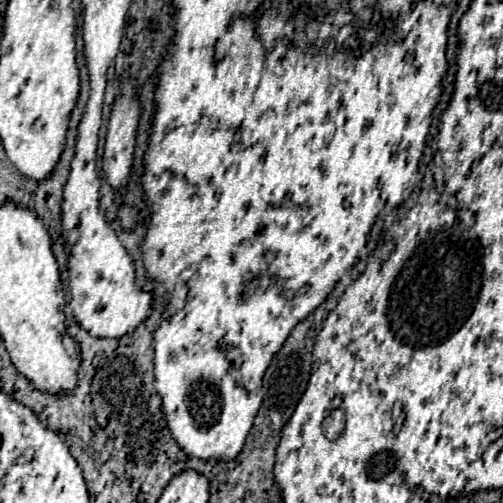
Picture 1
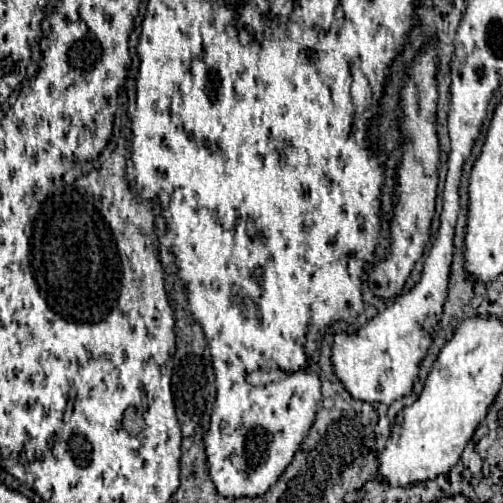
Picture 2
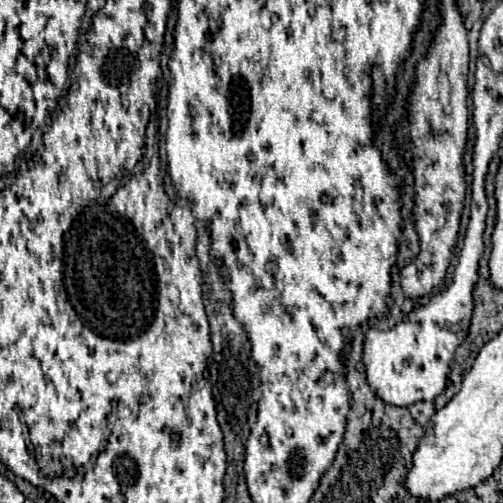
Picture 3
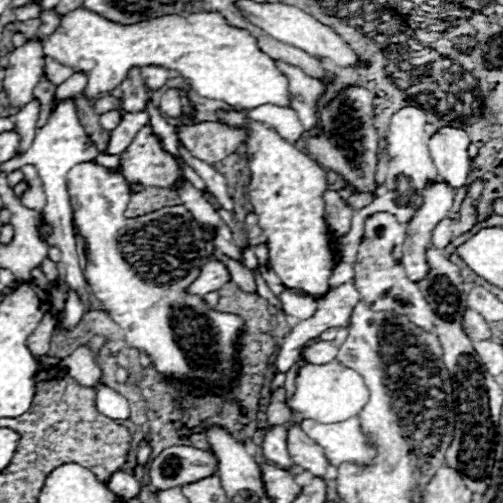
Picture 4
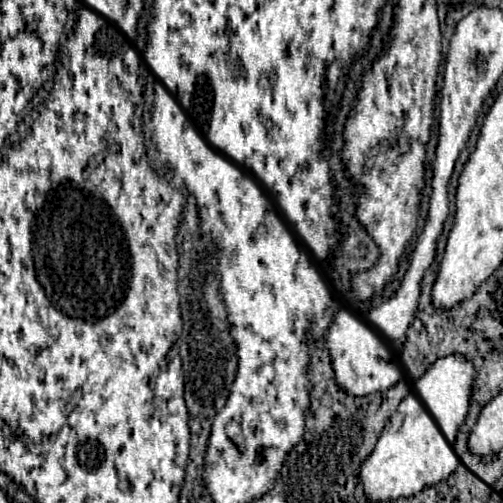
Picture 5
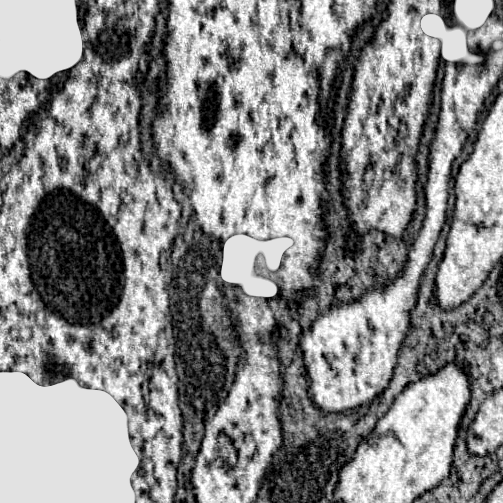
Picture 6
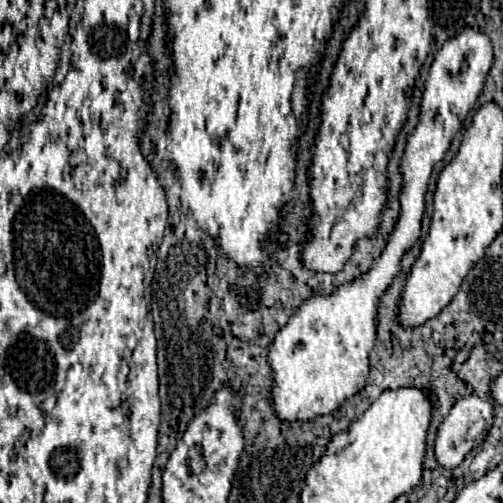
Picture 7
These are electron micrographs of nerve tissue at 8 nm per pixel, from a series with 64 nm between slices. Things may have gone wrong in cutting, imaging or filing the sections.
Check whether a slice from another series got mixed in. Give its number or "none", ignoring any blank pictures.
4

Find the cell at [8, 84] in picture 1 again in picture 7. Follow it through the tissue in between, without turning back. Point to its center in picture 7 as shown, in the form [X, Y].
[469, 208]

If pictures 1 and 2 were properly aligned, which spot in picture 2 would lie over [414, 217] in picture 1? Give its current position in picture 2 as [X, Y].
[117, 197]

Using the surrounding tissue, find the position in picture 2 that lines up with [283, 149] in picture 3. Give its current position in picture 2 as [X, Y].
[253, 141]

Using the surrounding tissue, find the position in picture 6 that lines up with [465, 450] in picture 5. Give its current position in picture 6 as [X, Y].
[472, 445]

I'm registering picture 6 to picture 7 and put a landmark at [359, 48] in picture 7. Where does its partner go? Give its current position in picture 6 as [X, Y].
[372, 44]

